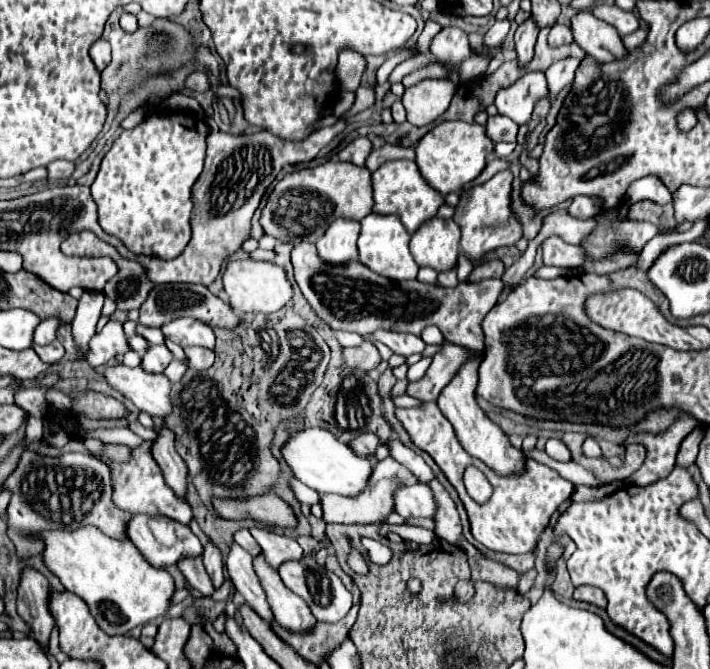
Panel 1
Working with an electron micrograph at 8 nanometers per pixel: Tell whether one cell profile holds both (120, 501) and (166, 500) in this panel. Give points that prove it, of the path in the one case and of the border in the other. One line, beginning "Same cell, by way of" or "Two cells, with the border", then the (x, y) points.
Same cell, by way of (145, 495)

